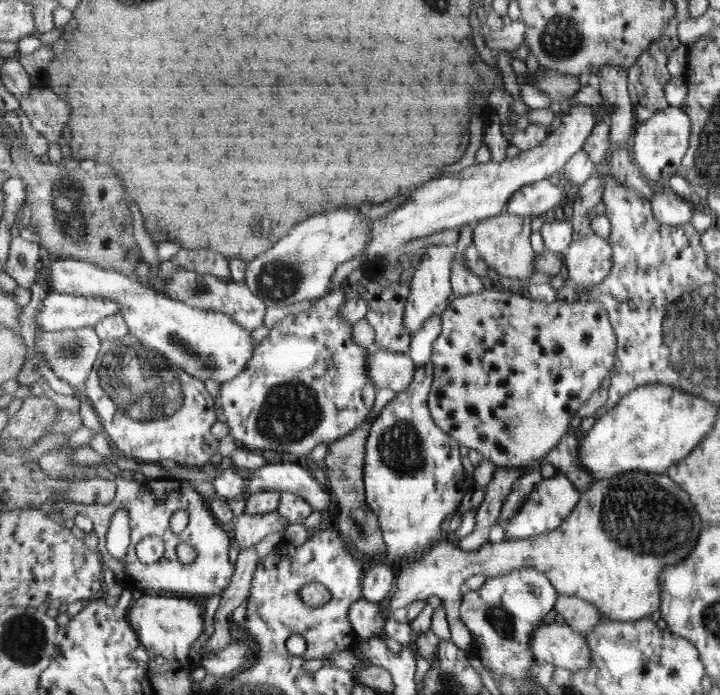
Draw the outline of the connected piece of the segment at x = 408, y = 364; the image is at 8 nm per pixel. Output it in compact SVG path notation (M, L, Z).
M374 346L369 352L369 357L368 374L378 390L391 388L400 393L409 388L418 369L411 356Z

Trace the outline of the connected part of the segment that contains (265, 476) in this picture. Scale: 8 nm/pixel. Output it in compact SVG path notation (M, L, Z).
M285 463L266 464L253 472L253 477L247 483L247 498L258 492L290 492L303 495L314 510L329 510L331 494L326 493L326 489L317 482L319 477L313 478L309 471L303 466L287 468Z

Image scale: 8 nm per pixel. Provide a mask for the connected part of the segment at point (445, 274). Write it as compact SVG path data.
M433 244L415 272L412 281L412 291L410 292L409 300L406 302L405 314L405 329L411 331L413 335L417 333L419 328L423 328L423 324L429 318L441 316L442 312L451 304L454 298L451 280L455 264L453 263L454 253L454 246L449 244Z

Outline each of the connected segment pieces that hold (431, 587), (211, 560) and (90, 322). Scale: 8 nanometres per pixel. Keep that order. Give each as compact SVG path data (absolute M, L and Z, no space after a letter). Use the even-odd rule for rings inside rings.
M626 471L609 480L594 482L592 487L582 494L577 508L573 510L568 520L557 530L528 539L487 543L475 552L467 552L457 544L443 540L423 555L408 560L403 559L397 574L397 586L386 600L385 607L394 612L409 606L412 602L426 601L431 596L439 597L446 610L452 641L468 655L473 655L475 638L460 615L464 584L478 574L484 574L487 578L498 577L512 570L529 566L548 575L560 595L588 600L611 620L638 621L660 610L663 599L660 574L668 566L679 564L696 547L701 530L703 530L703 520L695 510L689 494L681 490L677 482L673 482L665 474Z
M107 473L105 479L118 483L116 497L107 505L75 504L68 502L64 494L56 494L53 503L59 507L64 521L70 523L74 516L82 514L93 522L93 530L99 537L97 548L105 567L113 572L116 582L129 591L138 590L147 595L197 594L197 596L209 597L211 594L218 594L222 596L231 584L236 571L236 565L229 560L229 548L234 545L234 541L227 534L228 527L220 524L211 513L207 498L203 498L186 481L155 480L137 484L122 476L115 477L111 473ZM122 508L129 509L130 512L132 543L128 553L123 558L117 558L108 551L106 536L115 511ZM177 510L186 510L189 514L189 523L179 535L175 534L169 526L171 516ZM150 536L163 537L166 540L165 556L155 564L141 562L136 549L139 542ZM181 543L189 543L197 549L198 557L193 564L185 564L177 558L177 546Z
M48 291L41 311L35 316L39 330L56 332L94 327L107 316L120 314L122 306L101 297L75 296Z

